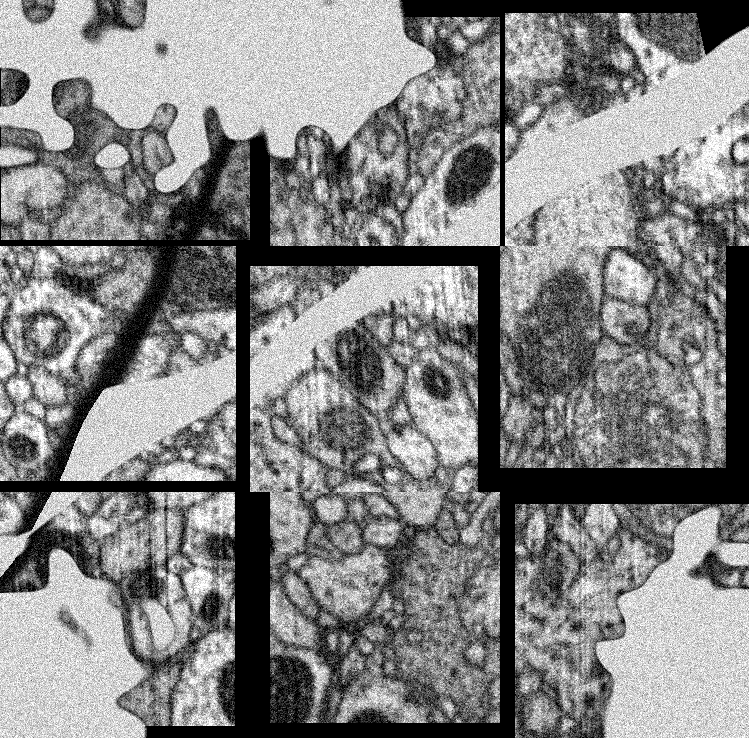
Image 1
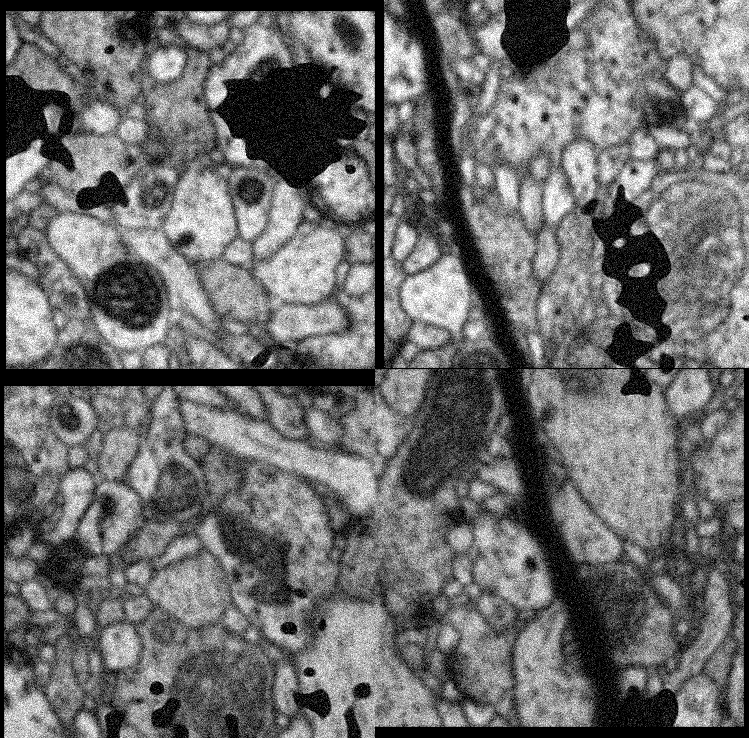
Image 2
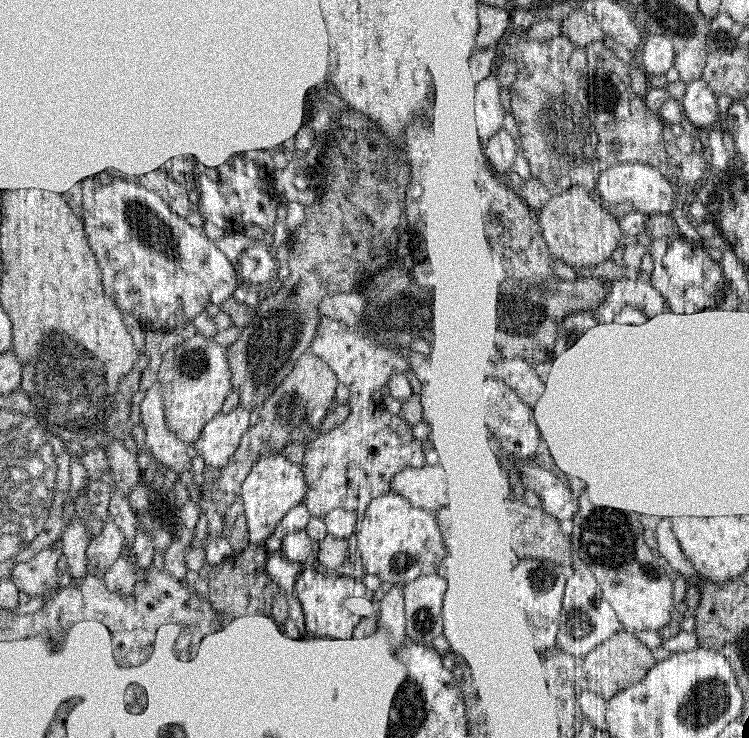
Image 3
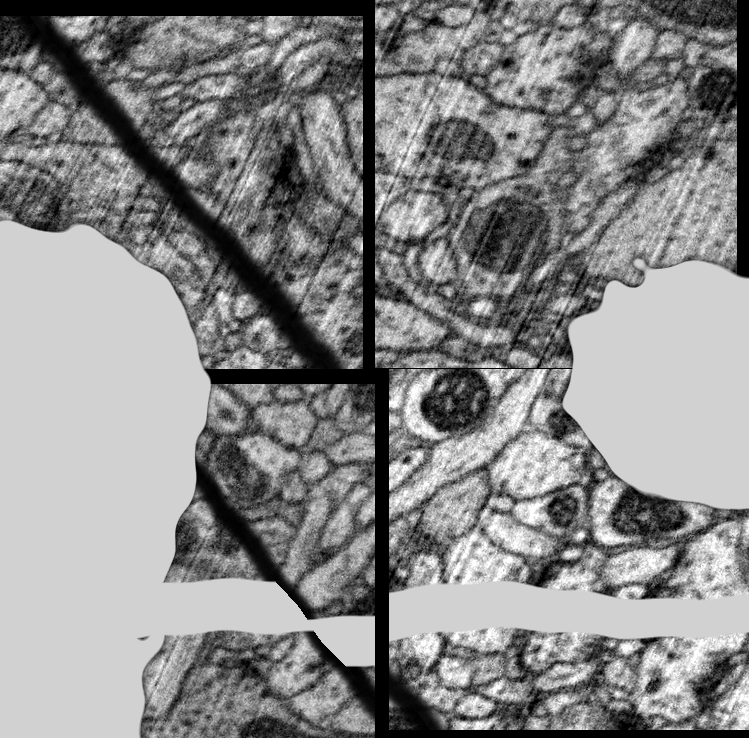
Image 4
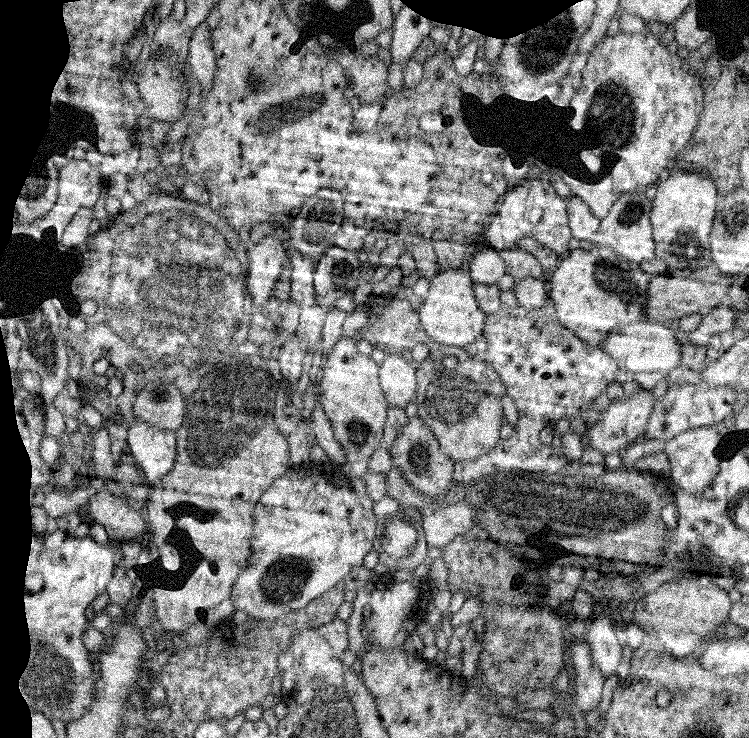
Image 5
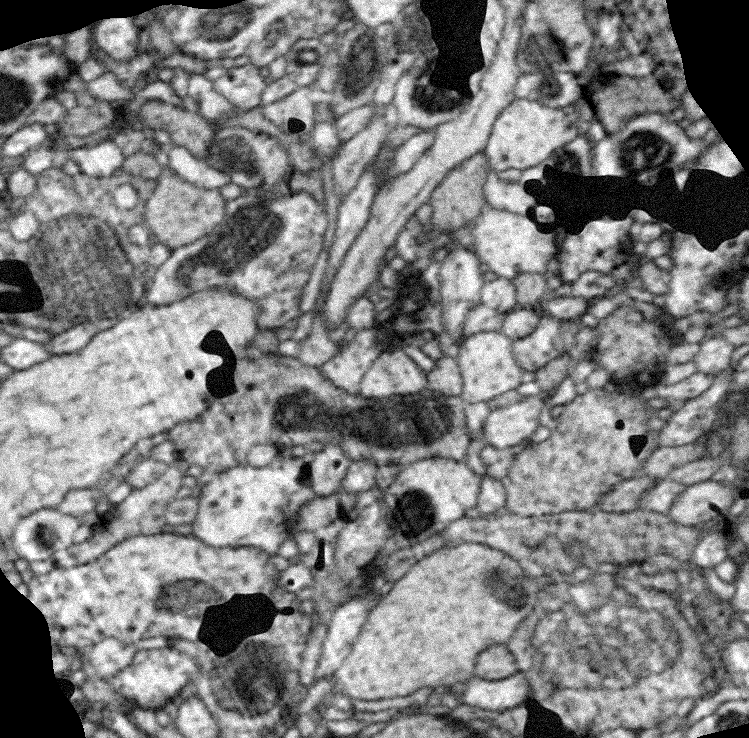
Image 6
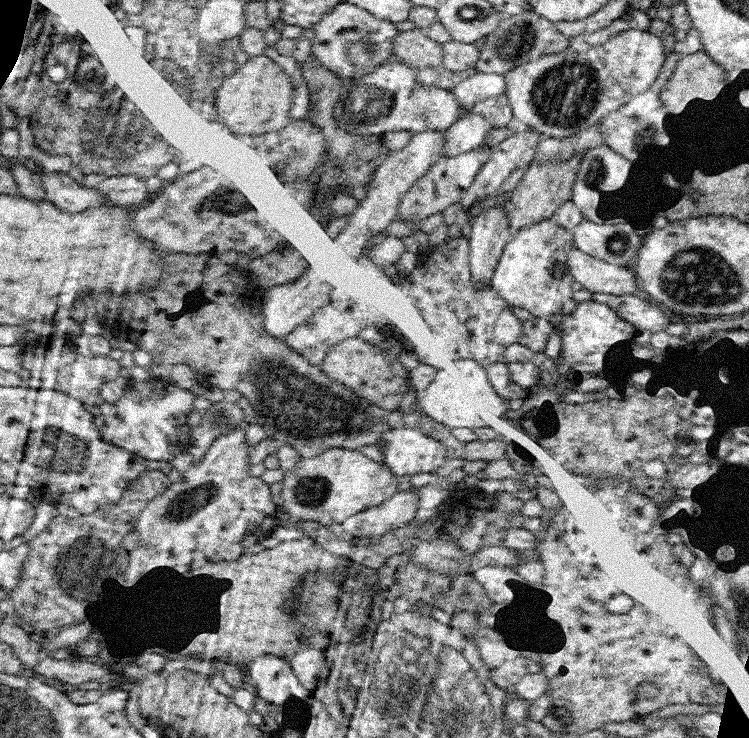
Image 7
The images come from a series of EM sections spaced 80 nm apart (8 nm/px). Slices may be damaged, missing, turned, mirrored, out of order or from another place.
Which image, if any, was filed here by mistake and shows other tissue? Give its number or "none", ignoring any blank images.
none

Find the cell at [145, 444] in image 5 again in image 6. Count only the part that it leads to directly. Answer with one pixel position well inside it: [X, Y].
[513, 691]

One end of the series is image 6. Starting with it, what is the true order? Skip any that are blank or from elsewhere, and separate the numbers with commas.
6, 4, 2, 7, 3, 1, 5

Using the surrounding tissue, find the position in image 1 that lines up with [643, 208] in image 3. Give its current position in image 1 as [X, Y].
[22, 216]

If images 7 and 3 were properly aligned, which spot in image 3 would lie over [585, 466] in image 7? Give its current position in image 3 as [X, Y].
[206, 610]

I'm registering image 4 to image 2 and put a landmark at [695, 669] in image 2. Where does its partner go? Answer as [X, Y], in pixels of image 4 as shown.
[445, 323]

